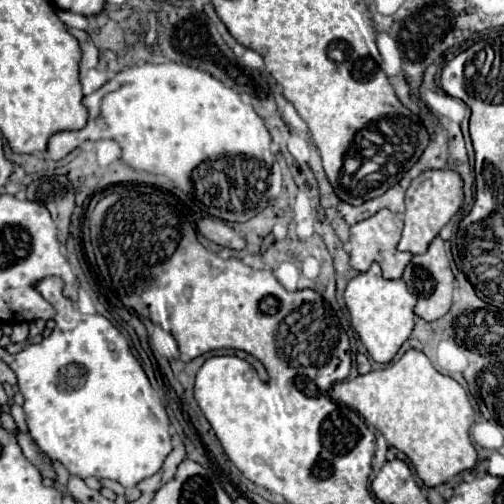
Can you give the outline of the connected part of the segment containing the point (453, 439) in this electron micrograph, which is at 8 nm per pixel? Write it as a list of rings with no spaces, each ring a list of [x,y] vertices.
[[[409,349],[397,363],[385,369],[335,383],[331,399],[359,412],[389,445],[403,451],[427,487],[449,481],[457,473],[471,469],[477,461],[475,447],[469,441],[475,411],[465,389],[455,379],[441,375],[417,349]]]

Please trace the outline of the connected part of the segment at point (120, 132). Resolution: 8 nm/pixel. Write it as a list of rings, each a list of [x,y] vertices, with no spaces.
[[[169,61],[169,63],[159,63],[159,65],[143,63],[143,65],[129,67],[121,73],[117,73],[113,79],[109,79],[101,89],[87,95],[83,99],[83,103],[89,111],[87,125],[79,131],[53,133],[47,143],[47,149],[45,149],[47,159],[59,161],[87,139],[89,141],[113,139],[121,145],[123,161],[127,165],[131,165],[133,169],[143,169],[143,171],[149,171],[155,175],[163,175],[163,177],[171,179],[175,183],[175,187],[179,187],[183,191],[193,189],[191,173],[205,159],[213,159],[219,155],[241,155],[243,153],[247,157],[265,161],[267,167],[271,167],[271,163],[275,159],[273,153],[269,151],[271,135],[265,129],[263,119],[255,113],[255,109],[251,105],[243,103],[239,93],[225,87],[219,79],[211,77],[209,73],[205,73],[201,69],[185,65],[185,63]]]

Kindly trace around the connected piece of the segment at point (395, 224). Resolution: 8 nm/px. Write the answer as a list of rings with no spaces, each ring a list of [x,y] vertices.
[[[381,209],[379,213],[375,213],[373,217],[355,223],[351,227],[351,267],[357,271],[367,271],[371,267],[371,263],[379,263],[383,269],[385,279],[401,279],[403,271],[407,267],[407,263],[411,261],[409,253],[401,253],[397,251],[397,243],[401,239],[401,231],[403,231],[403,219],[397,213],[391,213],[389,209]]]

